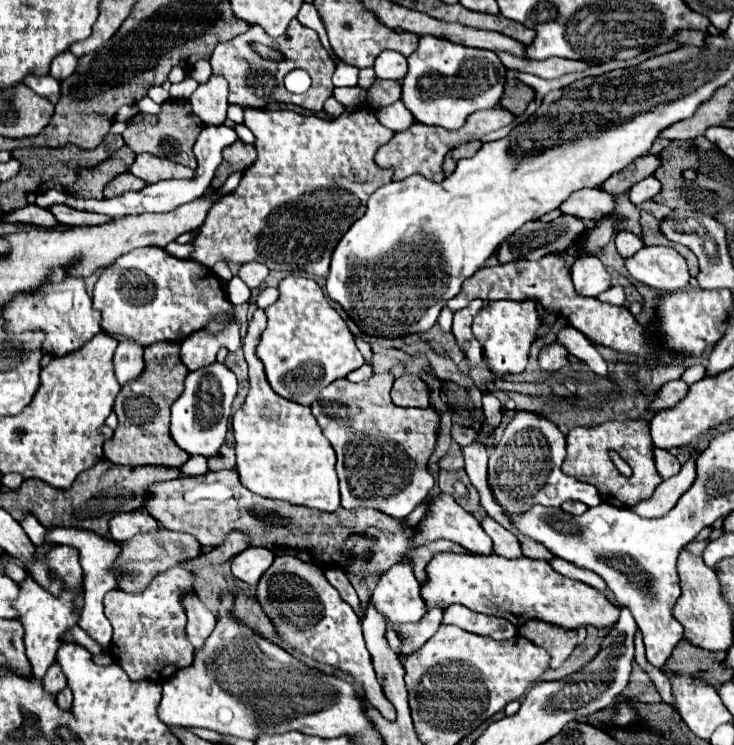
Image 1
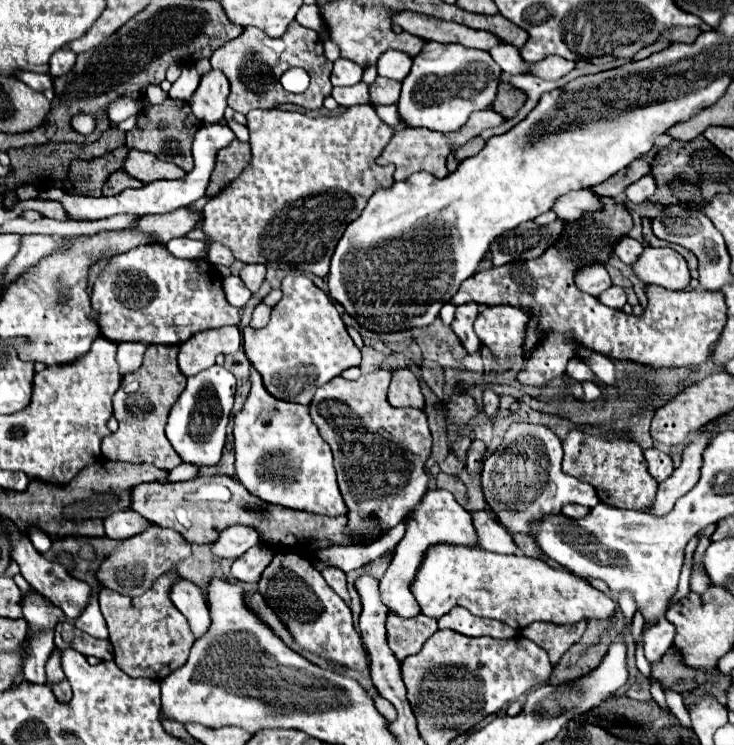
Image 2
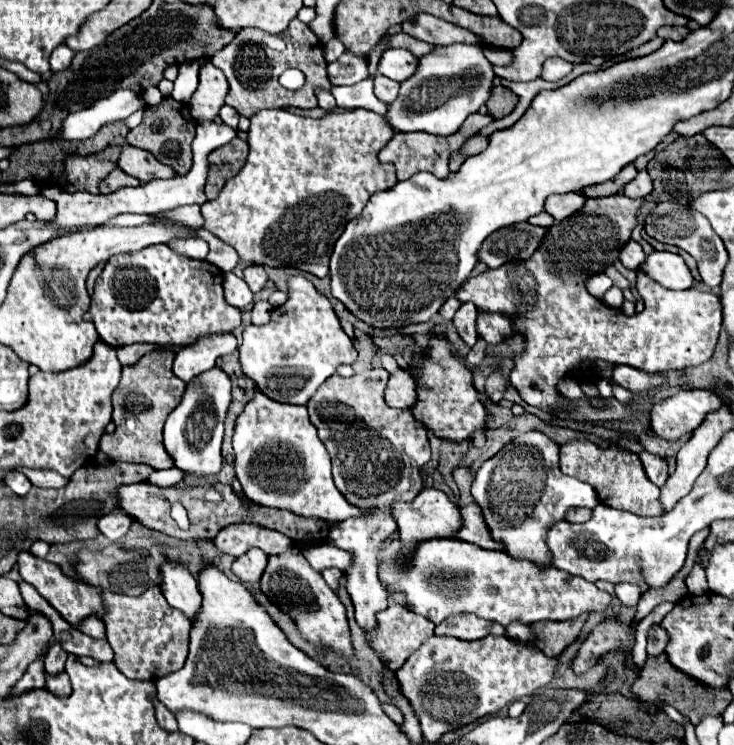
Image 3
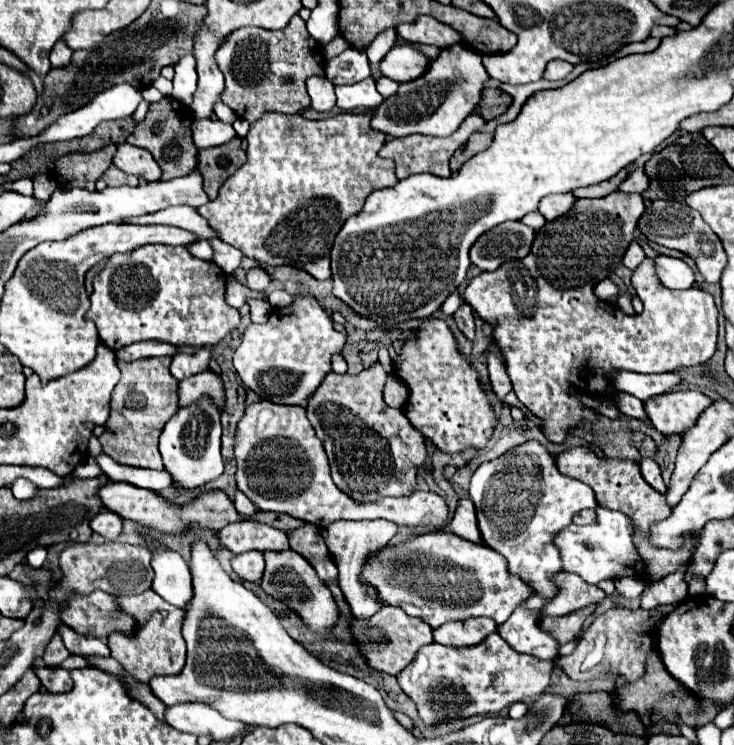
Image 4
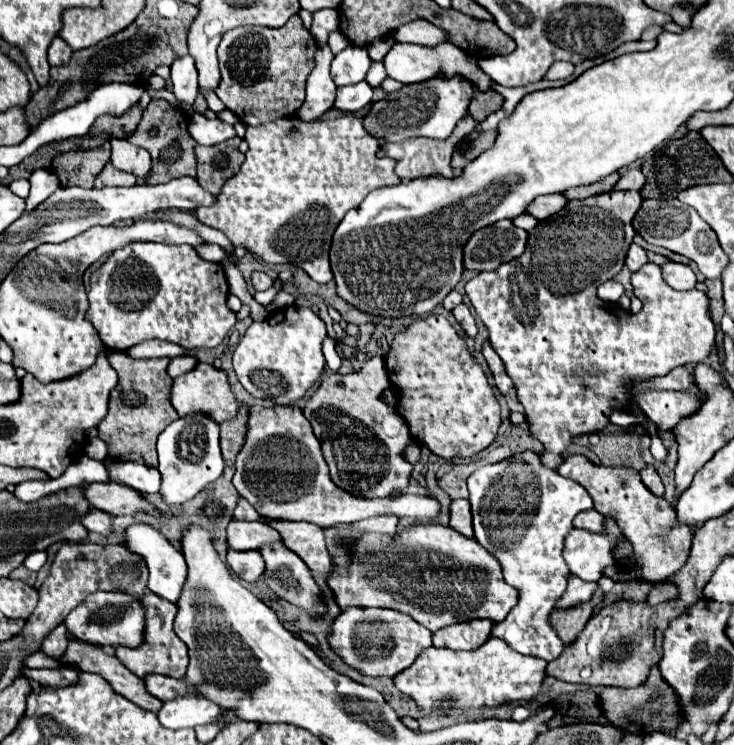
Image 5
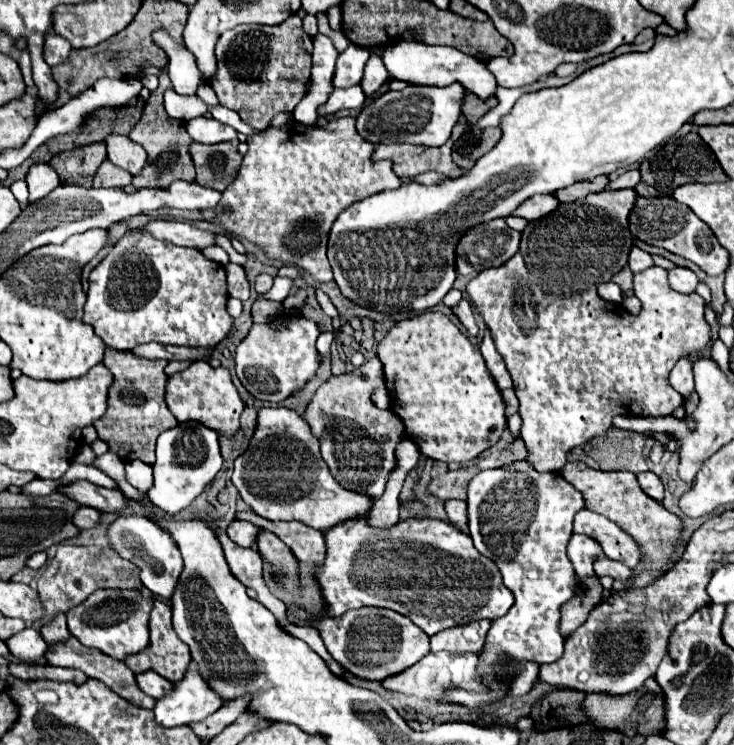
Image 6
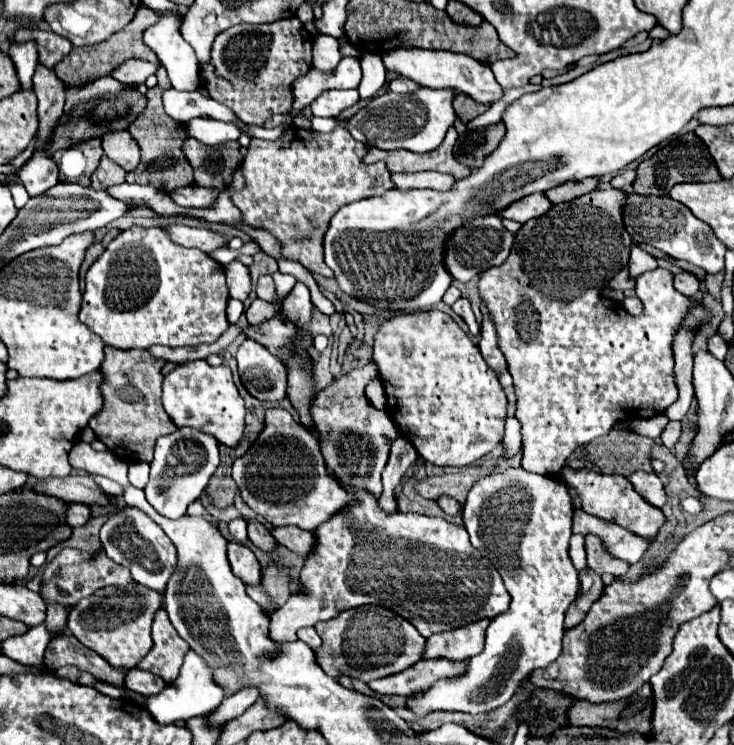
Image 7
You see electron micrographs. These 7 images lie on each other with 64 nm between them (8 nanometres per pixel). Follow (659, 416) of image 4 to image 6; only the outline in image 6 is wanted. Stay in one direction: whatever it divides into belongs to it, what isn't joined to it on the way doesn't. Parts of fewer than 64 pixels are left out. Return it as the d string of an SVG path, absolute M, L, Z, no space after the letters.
M604 190L596 194L588 194L584 200L576 200L570 204L560 204L556 210L552 210L548 216L530 222L522 230L522 240L516 256L512 256L506 264L490 270L482 270L474 280L468 282L468 296L474 300L478 306L480 314L484 316L486 326L492 330L492 338L496 342L498 352L502 354L506 368L514 380L514 390L520 402L520 418L522 418L522 440L526 444L528 456L526 460L538 468L538 472L560 472L560 468L566 464L568 452L574 450L576 446L592 440L594 436L602 436L608 428L614 416L670 416L680 404L682 396L668 384L668 374L678 362L680 356L700 356L700 350L710 342L710 328L704 320L704 300L692 292L692 294L682 294L673 290L668 282L668 272L664 268L652 266L646 272L634 274L634 292L636 298L642 302L642 312L638 316L628 314L622 306L606 302L598 296L596 288L600 282L608 282L616 272L620 272L626 266L628 252L630 252L630 230L628 230L628 212L634 208L636 192L634 190Z

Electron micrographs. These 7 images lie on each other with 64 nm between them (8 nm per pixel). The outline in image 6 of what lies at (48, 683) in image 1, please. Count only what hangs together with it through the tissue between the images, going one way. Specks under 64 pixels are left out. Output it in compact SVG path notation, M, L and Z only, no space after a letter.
M58 614L52 622L44 624L44 630L42 630L42 636L48 644L54 644L54 642L60 642L64 640L66 636L70 636L68 628L66 628L66 614Z

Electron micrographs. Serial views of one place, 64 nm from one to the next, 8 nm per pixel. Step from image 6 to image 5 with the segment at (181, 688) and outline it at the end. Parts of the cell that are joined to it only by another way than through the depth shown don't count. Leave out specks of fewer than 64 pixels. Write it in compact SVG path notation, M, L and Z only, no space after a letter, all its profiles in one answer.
M186 694L162 704L158 712L158 720L164 728L194 728L202 724L214 722L222 714L218 704L212 704L208 698L200 694Z

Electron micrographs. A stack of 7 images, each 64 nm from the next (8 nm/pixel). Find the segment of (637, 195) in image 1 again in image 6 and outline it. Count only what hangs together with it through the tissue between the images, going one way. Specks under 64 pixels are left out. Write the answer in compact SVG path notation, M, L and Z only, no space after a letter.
M626 170L620 176L616 176L614 180L610 180L610 188L612 190L620 190L620 188L634 188L640 182L640 172L638 170Z

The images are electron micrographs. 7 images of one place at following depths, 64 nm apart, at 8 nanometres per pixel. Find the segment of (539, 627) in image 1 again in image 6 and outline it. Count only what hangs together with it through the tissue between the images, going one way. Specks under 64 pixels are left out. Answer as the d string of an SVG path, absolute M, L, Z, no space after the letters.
M592 576L588 580L580 580L582 588L588 588L584 596L574 596L568 604L562 606L562 634L572 634L580 624L586 622L590 610L602 600L604 588L598 580L598 576Z

